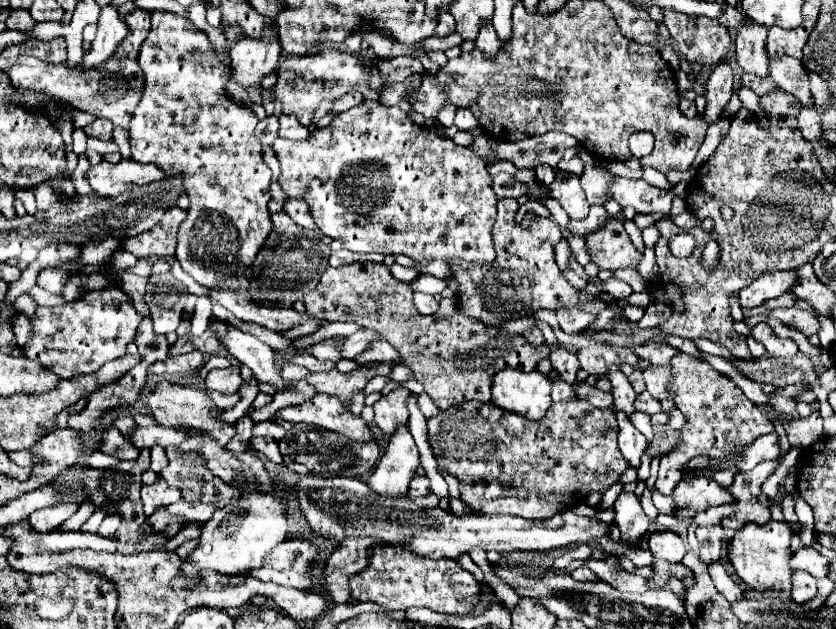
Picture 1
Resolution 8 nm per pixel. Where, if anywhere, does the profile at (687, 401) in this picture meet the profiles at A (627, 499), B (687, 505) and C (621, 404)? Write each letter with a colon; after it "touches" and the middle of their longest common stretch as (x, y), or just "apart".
A: apart
B: touches (675, 487)
C: apart

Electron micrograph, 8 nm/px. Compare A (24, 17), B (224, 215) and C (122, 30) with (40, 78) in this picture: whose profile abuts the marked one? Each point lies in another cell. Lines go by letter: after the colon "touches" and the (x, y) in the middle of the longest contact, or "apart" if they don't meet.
A: apart
B: touches (141, 70)
C: touches (126, 36)

